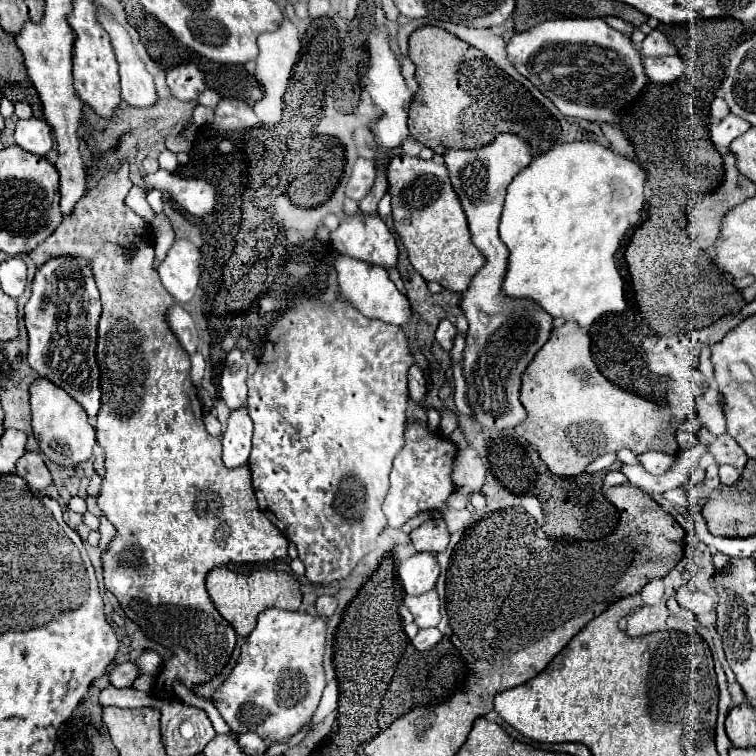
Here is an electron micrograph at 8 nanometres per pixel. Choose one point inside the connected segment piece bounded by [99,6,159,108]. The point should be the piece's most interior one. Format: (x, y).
(137, 87)

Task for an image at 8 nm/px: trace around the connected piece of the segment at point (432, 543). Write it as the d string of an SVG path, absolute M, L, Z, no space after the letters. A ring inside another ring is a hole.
M441 518L423 522L419 528L411 532L411 542L419 552L431 552L431 554L443 552L449 544L449 532L445 522Z

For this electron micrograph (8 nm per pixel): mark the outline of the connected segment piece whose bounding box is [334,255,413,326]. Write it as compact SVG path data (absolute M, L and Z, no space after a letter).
M340 255L334 266L339 274L339 296L349 300L361 314L365 314L367 318L377 318L397 326L403 326L411 320L413 310L411 310L409 298L403 292L399 292L397 286L389 280L385 268L369 266L367 262L361 262L357 258L349 258L346 255Z

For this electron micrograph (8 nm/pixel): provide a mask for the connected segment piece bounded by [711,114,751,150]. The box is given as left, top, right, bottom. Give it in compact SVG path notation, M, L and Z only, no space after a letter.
M729 114L727 118L719 120L717 124L711 124L711 140L717 148L725 150L735 138L745 134L749 128L751 128L749 122L745 122L743 118L737 118L735 114Z

